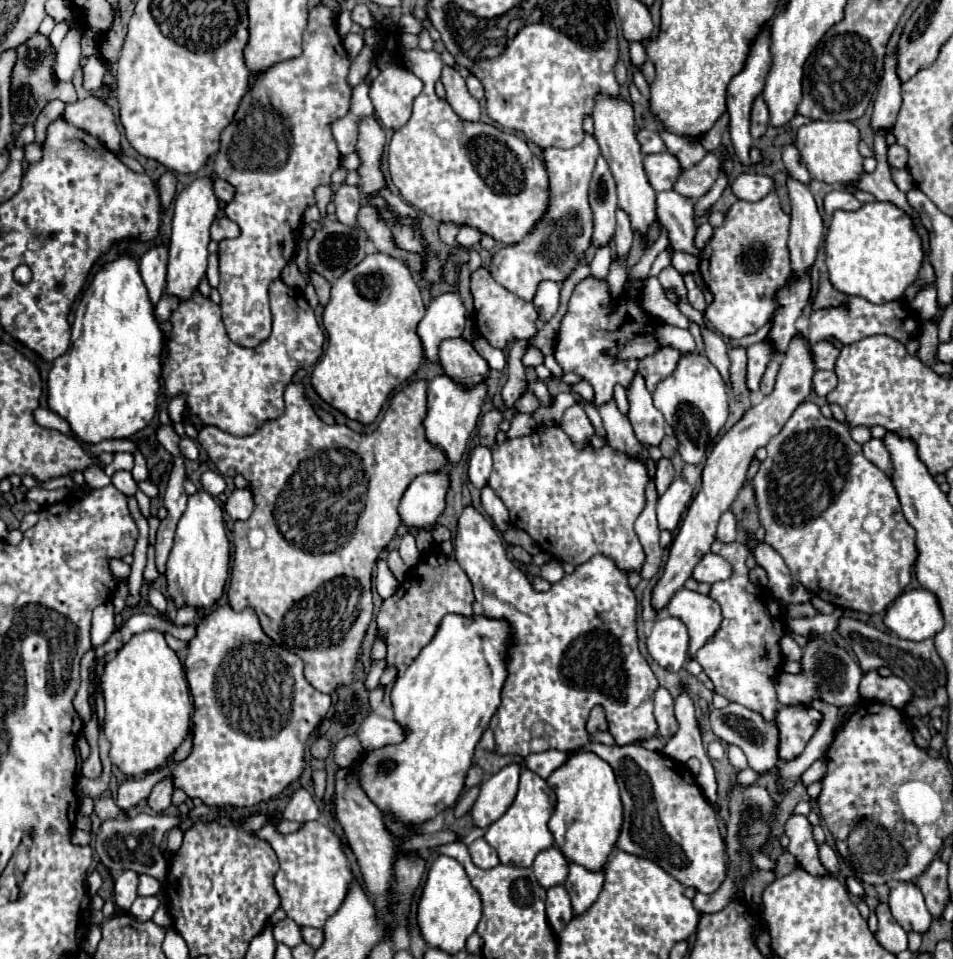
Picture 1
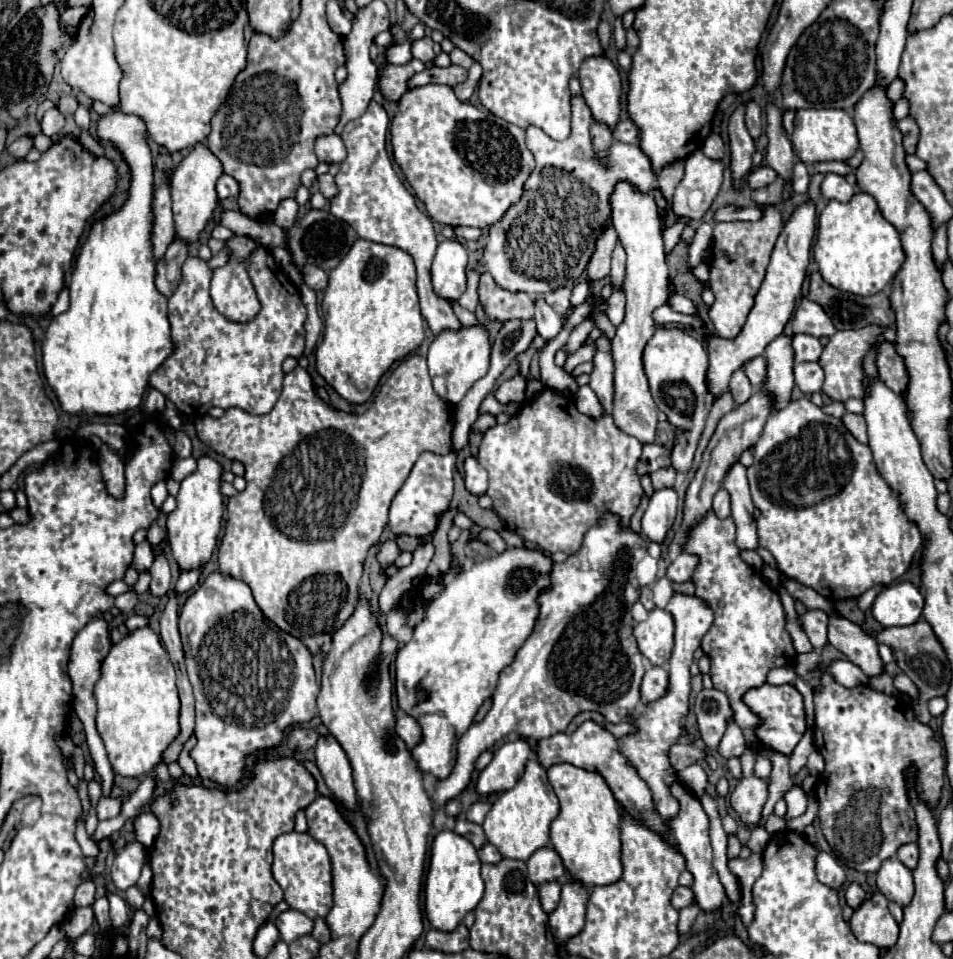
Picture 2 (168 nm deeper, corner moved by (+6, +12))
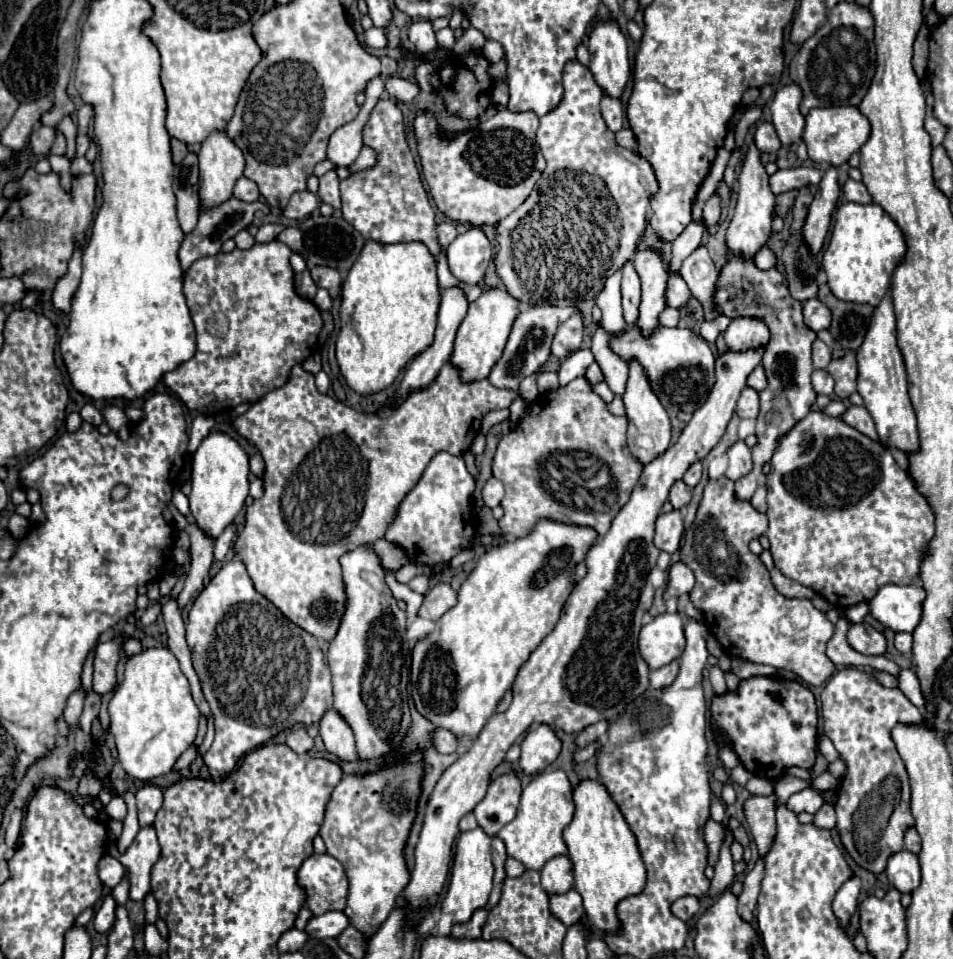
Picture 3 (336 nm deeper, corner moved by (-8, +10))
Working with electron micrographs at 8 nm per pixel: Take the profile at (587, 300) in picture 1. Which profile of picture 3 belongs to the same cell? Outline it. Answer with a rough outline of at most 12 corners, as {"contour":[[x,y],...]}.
{"contour":[[574,308],[520,312],[488,380],[516,390],[550,356]]}

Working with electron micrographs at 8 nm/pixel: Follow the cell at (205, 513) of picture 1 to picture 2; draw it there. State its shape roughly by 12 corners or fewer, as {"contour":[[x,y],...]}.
{"contour":[[198,458],[168,514],[180,570],[202,570],[222,528],[222,468]]}

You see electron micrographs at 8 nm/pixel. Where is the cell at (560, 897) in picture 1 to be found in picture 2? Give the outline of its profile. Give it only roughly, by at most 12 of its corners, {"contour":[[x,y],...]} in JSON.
{"contour":[[560,884],[538,886],[542,908],[550,914],[560,900]]}

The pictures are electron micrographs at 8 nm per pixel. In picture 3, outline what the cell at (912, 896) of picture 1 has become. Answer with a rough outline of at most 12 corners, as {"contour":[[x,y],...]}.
{"contour":[[900,850],[888,858],[888,882],[900,892],[920,886],[918,856]]}

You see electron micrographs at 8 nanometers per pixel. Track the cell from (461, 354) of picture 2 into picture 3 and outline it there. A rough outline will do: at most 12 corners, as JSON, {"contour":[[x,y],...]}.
{"contour":[[488,288],[470,304],[452,364],[462,380],[490,374],[520,302]]}

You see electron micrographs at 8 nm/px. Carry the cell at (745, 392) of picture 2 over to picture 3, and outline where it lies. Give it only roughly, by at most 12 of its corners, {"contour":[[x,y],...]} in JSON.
{"contour":[[744,388],[736,414],[740,418],[756,418],[760,404],[758,392]]}

